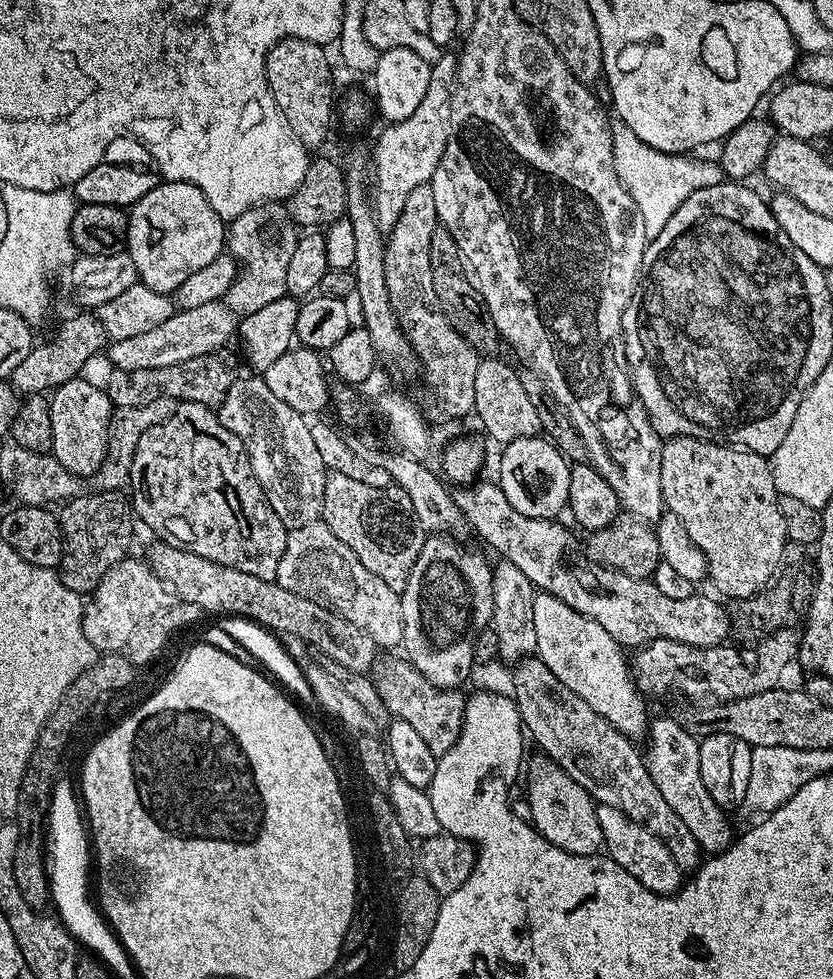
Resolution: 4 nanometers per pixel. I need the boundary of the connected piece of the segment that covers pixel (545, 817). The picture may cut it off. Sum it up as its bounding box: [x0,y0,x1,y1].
[526,756,604,856]

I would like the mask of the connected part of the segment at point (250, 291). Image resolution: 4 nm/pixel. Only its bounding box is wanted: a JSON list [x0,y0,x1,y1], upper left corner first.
[222,202,298,318]

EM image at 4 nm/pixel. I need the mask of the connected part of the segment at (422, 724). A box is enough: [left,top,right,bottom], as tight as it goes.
[370,654,465,758]

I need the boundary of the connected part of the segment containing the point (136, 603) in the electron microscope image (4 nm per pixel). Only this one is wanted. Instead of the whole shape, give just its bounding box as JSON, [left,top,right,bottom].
[82,558,174,654]

